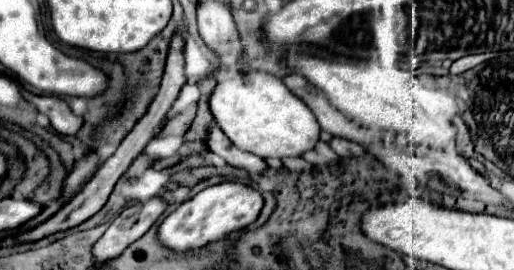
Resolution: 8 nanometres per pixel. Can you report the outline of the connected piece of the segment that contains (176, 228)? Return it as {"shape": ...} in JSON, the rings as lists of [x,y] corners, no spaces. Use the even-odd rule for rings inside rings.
{"shape":[[[242,183],[212,185],[200,191],[198,195],[194,195],[192,199],[184,201],[178,209],[168,213],[164,219],[160,219],[156,239],[162,247],[176,253],[206,247],[208,243],[222,241],[226,235],[252,225],[258,219],[262,203],[264,203],[262,195],[248,185],[242,185]]]}

